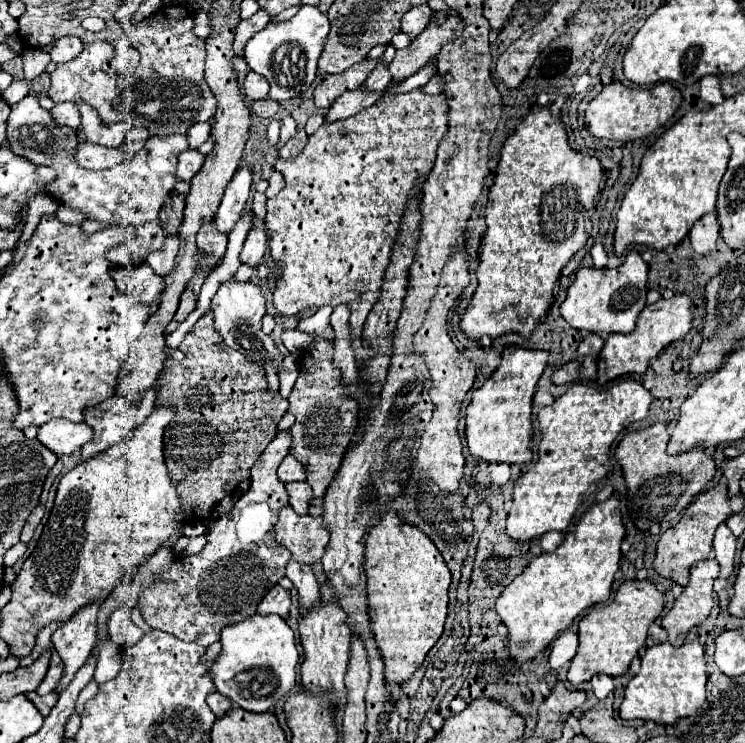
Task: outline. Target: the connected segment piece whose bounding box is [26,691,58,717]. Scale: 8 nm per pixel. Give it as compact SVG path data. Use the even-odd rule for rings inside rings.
M50 691L50 693L44 695L44 697L40 697L38 693L28 693L26 697L36 705L36 709L38 709L44 717L50 713L50 709L56 705L56 699L58 699L58 695L56 695L54 691Z

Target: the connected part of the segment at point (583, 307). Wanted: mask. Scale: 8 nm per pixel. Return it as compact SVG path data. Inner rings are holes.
M630 251L626 255L624 265L616 269L582 267L578 269L574 283L568 287L568 297L560 305L560 313L578 331L586 329L598 335L630 333L636 327L640 311L646 307L646 279L648 265L644 263L638 251Z

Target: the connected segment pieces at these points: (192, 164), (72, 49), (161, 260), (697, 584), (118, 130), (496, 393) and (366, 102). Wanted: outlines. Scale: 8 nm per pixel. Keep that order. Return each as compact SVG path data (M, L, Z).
M186 149L180 157L178 157L178 169L176 169L176 177L182 179L182 181L190 181L198 171L200 167L204 165L204 155L200 151L192 151L192 149Z
M74 35L60 37L60 39L54 43L52 51L50 51L52 61L54 61L54 63L66 63L66 61L74 59L76 55L80 55L82 47L84 47L84 43L82 43L78 37L74 37Z
M166 235L164 237L164 243L158 251L152 251L148 257L146 257L146 263L156 271L156 275L162 275L166 277L168 271L172 271L174 267L174 257L178 253L178 235Z
M716 559L696 563L690 571L690 583L674 601L674 607L664 615L662 627L668 631L668 641L674 647L680 647L686 633L710 615L710 609L714 605L712 583L718 577L718 571L720 567Z
M76 103L78 111L82 115L82 135L98 145L106 145L106 147L118 147L120 143L126 141L128 137L128 123L104 123L100 119L100 115L96 113L96 109L88 103Z
M508 345L502 351L500 367L472 393L472 403L466 409L466 443L474 457L488 463L532 461L532 397L548 357L548 351L530 351L518 345Z
M354 89L354 91L348 91L344 95L340 95L332 107L328 109L326 113L326 121L334 123L334 121L340 121L340 119L346 119L350 115L356 115L364 109L368 109L370 105L374 105L378 101L382 93L366 93L364 89Z

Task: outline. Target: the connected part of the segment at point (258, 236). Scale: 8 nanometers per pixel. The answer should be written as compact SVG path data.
M258 225L252 227L250 233L248 233L248 237L246 237L246 241L244 241L244 247L240 251L240 261L244 265L258 267L262 263L262 259L264 259L266 249L268 249L266 241L268 241L266 231L262 227L258 227Z

